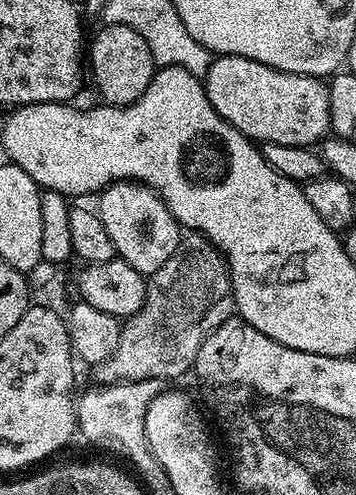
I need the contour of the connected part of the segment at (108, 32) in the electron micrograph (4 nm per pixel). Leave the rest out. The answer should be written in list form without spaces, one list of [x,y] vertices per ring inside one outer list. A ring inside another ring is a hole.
[[[105,24],[93,36],[93,45],[87,48],[87,64],[93,67],[97,92],[106,104],[133,104],[147,90],[155,71],[147,42],[131,26]]]

